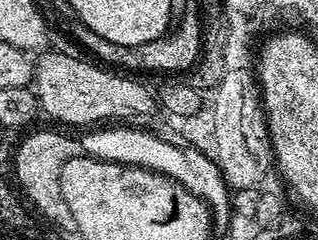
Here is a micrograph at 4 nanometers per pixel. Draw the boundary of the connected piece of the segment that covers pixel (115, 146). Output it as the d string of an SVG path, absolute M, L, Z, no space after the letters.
M98 127L93 131L86 131L80 137L80 149L85 156L94 157L97 161L111 161L117 165L136 165L139 169L151 169L153 173L159 173L165 177L175 177L181 184L189 187L200 199L206 197L206 187L204 179L206 177L223 177L222 170L213 160L209 161L207 154L199 149L173 145L170 141L165 141L162 137L157 137L154 133L145 133L142 129L122 129L126 127Z

